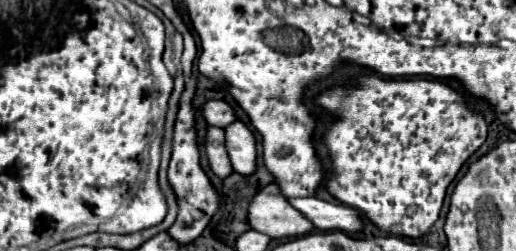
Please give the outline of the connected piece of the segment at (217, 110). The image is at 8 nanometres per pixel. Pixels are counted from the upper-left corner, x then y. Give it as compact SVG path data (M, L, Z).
M208 100L208 102L204 102L202 116L204 116L206 124L218 126L218 128L224 128L224 126L228 126L228 122L236 120L234 110L224 100Z

